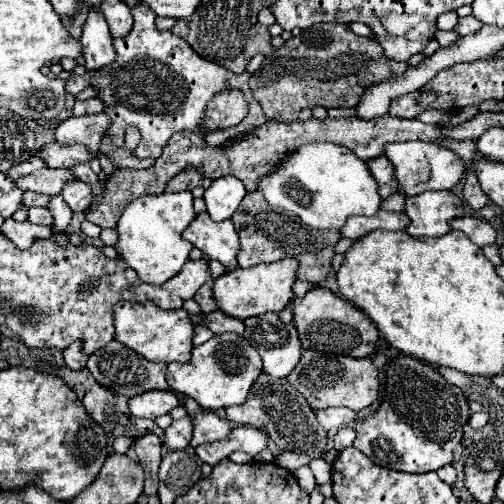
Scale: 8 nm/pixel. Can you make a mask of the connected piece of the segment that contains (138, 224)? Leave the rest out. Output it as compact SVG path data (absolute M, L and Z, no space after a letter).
M187 190L163 192L157 196L141 196L125 208L115 226L119 234L115 250L119 258L125 260L141 276L141 280L149 284L163 284L173 278L189 260L189 252L193 246L183 240L181 232L191 224L193 218L193 196Z

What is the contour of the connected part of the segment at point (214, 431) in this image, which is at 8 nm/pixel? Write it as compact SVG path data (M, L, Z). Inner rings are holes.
M203 410L201 416L191 416L191 420L193 420L193 440L191 440L193 448L211 440L225 440L231 430L229 422L211 410Z

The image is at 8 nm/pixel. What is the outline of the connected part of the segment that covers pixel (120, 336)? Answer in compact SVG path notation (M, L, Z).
M121 302L113 308L115 318L115 340L145 356L151 362L189 362L193 348L193 324L189 320L187 310L163 310L155 304L131 304Z

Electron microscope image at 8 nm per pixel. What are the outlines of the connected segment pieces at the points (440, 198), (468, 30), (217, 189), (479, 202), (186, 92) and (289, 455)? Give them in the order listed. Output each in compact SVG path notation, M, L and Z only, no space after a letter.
M425 192L405 198L405 214L409 216L407 234L415 238L443 236L451 230L449 220L465 216L465 208L453 192Z
M467 16L467 18L459 18L459 22L457 22L457 26L453 28L459 36L465 36L465 34L475 34L475 32L479 32L481 30L481 22L479 20L475 20L473 16Z
M223 176L213 180L213 184L205 190L205 204L207 204L207 214L211 220L221 222L233 216L235 208L241 204L241 200L247 196L245 186L241 180L233 176Z
M469 166L469 178L465 178L465 186L463 186L463 194L465 194L465 200L469 202L469 206L473 210L481 210L485 204L487 204L487 196L485 192L481 190L479 182L477 182L477 176L473 174L473 168Z
M147 4L133 6L131 14L135 18L131 32L123 38L113 40L117 58L113 60L113 64L101 68L101 72L93 72L93 80L89 82L97 90L97 98L101 98L105 104L103 112L111 120L109 136L115 146L123 146L125 128L135 126L141 132L141 144L135 148L135 154L141 160L159 158L167 140L175 132L197 128L197 124L203 118L207 102L213 98L215 92L221 92L225 88L241 88L243 94L247 96L247 102L251 104L251 110L247 118L235 128L205 134L207 146L221 146L235 134L249 130L251 126L265 124L267 118L263 116L261 106L257 104L253 92L247 86L249 82L247 72L243 74L227 72L223 66L203 60L199 54L195 54L193 48L185 40L181 40L181 36L173 34L171 30L157 30L155 14Z
M279 452L277 456L275 456L275 464L279 464L279 466L283 466L283 468L287 468L289 472L295 472L299 466L305 466L305 464L309 464L309 456L305 456L305 454L295 454L295 452Z

